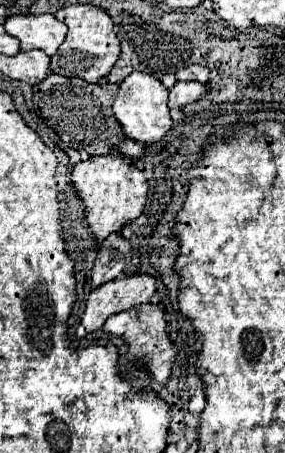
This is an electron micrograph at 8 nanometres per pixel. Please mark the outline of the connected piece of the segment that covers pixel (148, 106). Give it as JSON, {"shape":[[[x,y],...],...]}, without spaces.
{"shape":[[[133,71],[129,77],[123,79],[123,83],[119,85],[119,93],[113,101],[113,113],[117,121],[123,125],[123,131],[129,139],[149,145],[149,143],[157,143],[171,129],[167,95],[169,95],[169,89],[159,79],[147,73]]]}

